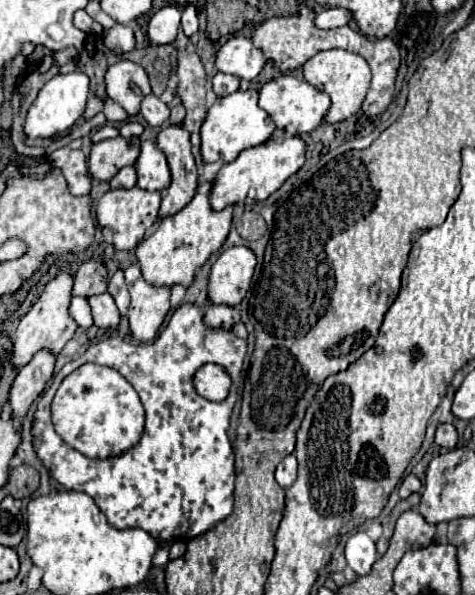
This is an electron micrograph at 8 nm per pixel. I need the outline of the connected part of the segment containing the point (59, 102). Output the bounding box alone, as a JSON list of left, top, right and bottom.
[25,72,89,138]

